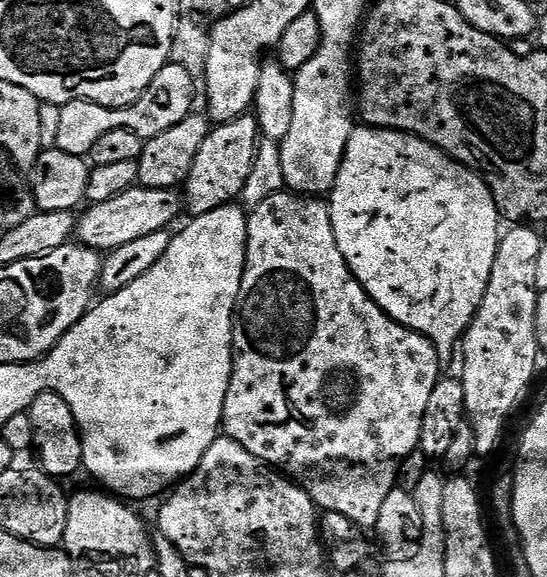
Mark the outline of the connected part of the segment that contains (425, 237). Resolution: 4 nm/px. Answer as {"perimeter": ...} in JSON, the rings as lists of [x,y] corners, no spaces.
{"perimeter":[[[357,126],[350,133],[350,141],[342,157],[342,165],[338,165],[338,177],[334,177],[334,185],[327,196],[328,212],[332,218],[332,232],[338,241],[338,249],[348,263],[357,281],[364,286],[364,291],[384,310],[395,323],[409,327],[411,331],[425,335],[436,347],[437,355],[447,357],[452,346],[461,342],[462,336],[476,316],[482,297],[486,293],[486,285],[490,281],[490,273],[494,269],[494,257],[500,244],[502,234],[502,216],[496,208],[496,202],[487,183],[455,159],[449,159],[443,151],[439,151],[432,143],[419,139],[417,135],[407,135],[404,131],[389,131],[386,127]]]}

